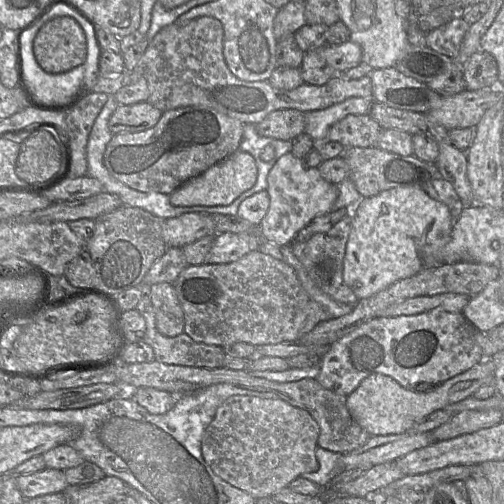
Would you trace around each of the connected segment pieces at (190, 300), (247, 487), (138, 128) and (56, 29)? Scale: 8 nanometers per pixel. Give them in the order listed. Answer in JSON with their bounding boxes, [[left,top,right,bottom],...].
[[172,250,331,347],[201,395,319,500],[109,101,162,135],[33,16,86,72]]

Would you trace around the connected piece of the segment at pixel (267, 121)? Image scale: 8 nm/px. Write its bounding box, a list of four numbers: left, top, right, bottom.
[255,109,305,141]

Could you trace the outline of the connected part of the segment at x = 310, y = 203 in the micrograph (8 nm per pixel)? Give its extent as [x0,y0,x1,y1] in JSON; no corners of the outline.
[258,152,338,247]

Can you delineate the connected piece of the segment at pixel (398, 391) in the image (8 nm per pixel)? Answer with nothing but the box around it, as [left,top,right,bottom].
[346,359,494,436]

